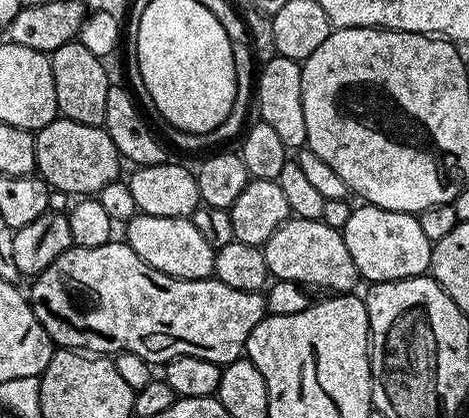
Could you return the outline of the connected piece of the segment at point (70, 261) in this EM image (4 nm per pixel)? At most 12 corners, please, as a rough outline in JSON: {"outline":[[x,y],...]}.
{"outline":[[120,239],[30,300],[57,346],[156,367],[241,360],[263,292],[183,281]]}

